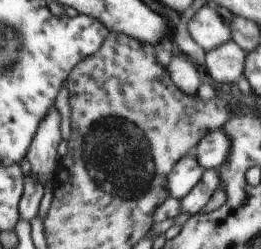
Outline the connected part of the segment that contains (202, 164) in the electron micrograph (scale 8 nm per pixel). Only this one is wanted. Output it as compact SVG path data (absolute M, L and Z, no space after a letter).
M219 129L209 132L199 144L191 150L192 156L200 169L215 169L222 163L222 159L226 159L230 145L228 145L228 137L224 137L224 133Z

